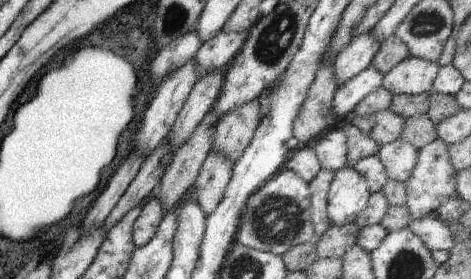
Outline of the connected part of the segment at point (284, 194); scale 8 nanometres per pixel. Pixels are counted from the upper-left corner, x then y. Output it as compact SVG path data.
M293 170L280 171L248 199L235 240L245 247L280 257L293 248L313 242L315 228L310 197L309 184L304 179Z

